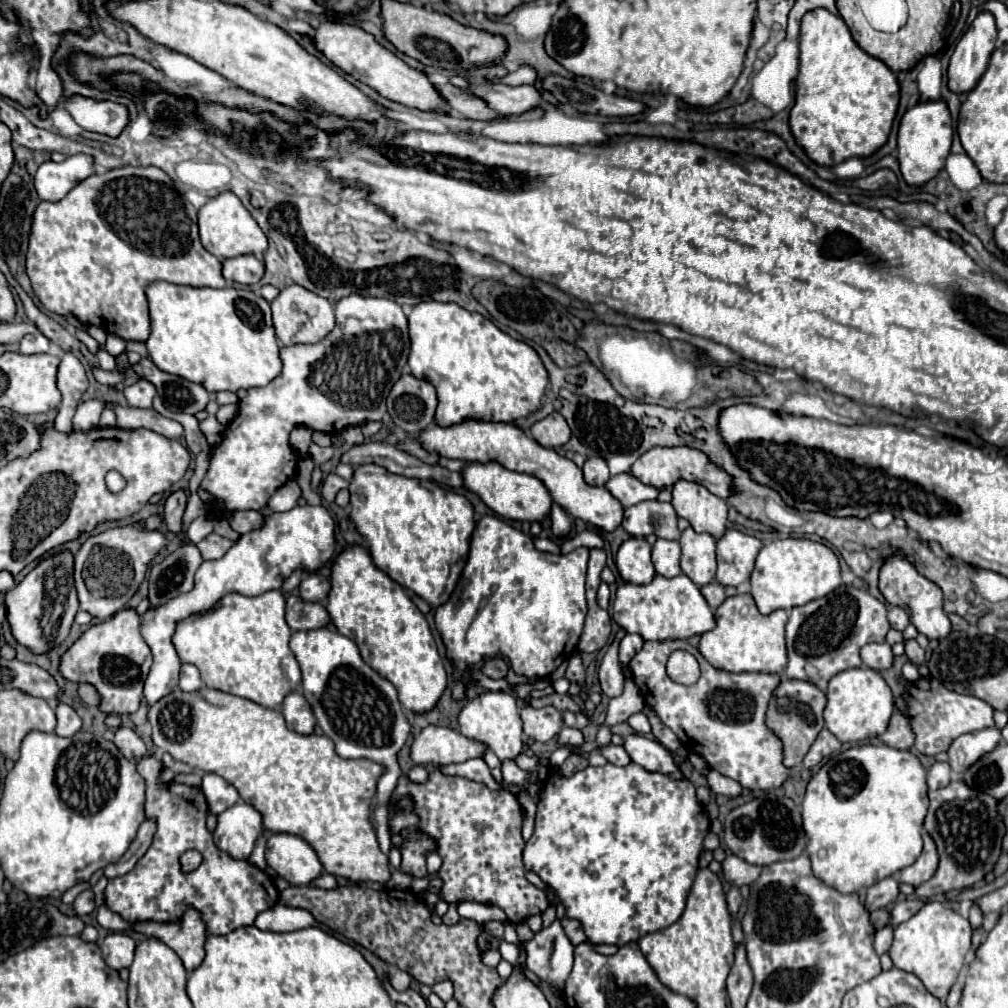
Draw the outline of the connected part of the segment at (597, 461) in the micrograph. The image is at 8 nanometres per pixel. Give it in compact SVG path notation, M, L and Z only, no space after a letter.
M589 458L583 466L583 474L585 482L591 486L605 486L605 482L609 480L609 468L603 458Z

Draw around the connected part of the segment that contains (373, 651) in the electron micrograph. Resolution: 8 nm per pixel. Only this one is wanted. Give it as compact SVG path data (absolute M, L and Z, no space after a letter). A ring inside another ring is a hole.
M355 544L335 556L325 608L337 630L357 644L361 658L397 688L407 710L427 712L435 706L447 686L447 674L429 624L407 592L373 564L363 546Z

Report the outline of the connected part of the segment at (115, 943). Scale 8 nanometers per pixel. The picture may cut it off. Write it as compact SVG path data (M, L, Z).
M119 932L109 934L101 944L101 952L103 952L105 962L111 968L115 970L129 968L133 962L133 954L135 954L135 940Z

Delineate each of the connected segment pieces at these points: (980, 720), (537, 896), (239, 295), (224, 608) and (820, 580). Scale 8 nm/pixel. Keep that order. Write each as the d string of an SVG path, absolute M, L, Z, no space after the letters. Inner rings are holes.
M921 676L915 682L903 680L903 694L901 696L907 704L905 718L909 720L909 726L915 734L915 748L917 748L917 752L927 754L927 756L935 756L937 752L949 750L951 742L955 738L959 738L961 734L995 726L993 708L985 700L947 690L935 678Z
M433 768L433 770L429 772L429 782L427 782L427 784L413 784L407 776L401 776L399 786L397 786L397 790L395 790L395 798L401 798L401 796L405 796L405 794L413 796L413 800L415 800L415 814L419 814L419 818L421 818L421 822L419 822L417 828L423 830L423 832L427 832L427 834L431 834L431 836L437 840L437 854L443 858L443 866L441 866L441 870L439 870L439 878L443 880L441 898L443 898L445 902L451 904L451 902L461 902L461 900L473 900L473 902L481 902L481 904L495 904L495 906L499 906L501 910L505 910L509 922L513 922L513 924L519 924L519 922L527 920L531 914L543 914L543 912L547 910L549 902L547 902L545 890L535 888L535 886L529 884L527 878L525 878L525 868L523 868L523 862L521 862L521 850L525 848L525 840L521 838L521 806L519 806L517 798L515 798L509 790L489 790L485 784L479 784L479 782L473 782L473 780L467 780L467 778L459 778L459 776L445 776L445 774L441 774L437 768Z
M153 282L145 288L145 296L151 320L151 334L145 344L149 350L149 358L159 370L201 384L207 392L219 392L219 390L237 392L239 388L267 386L281 372L279 344L271 322L269 302L261 296L255 296L251 290L237 290L237 288L215 290L215 288L179 286L169 282Z
M269 590L261 596L241 596L237 592L225 594L211 610L203 614L191 614L177 622L173 634L173 646L181 662L189 662L199 668L203 682L209 688L249 698L265 708L279 708L283 698L301 686L301 670L297 658L289 650L291 630L285 622L285 596L281 590Z
M807 538L773 540L771 544L763 546L751 574L751 596L755 598L761 614L771 614L779 608L791 610L793 606L803 606L805 602L827 596L839 586L839 558L825 544Z

